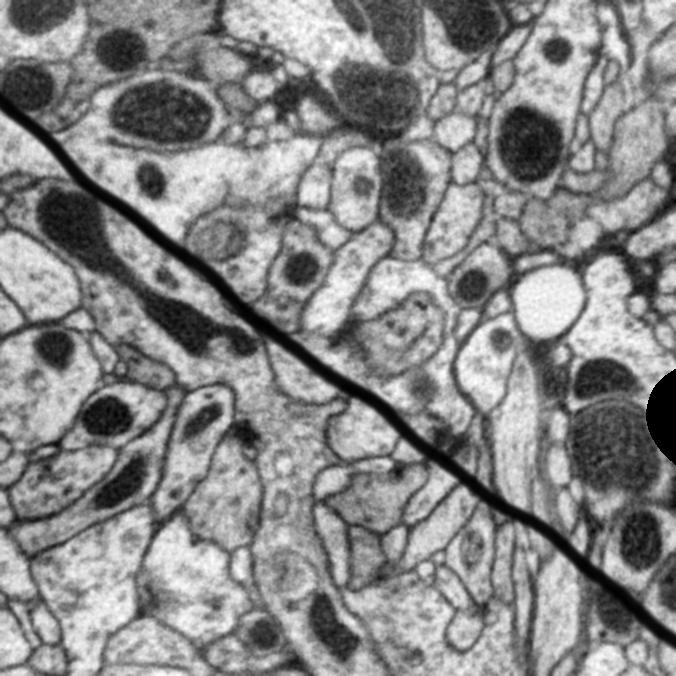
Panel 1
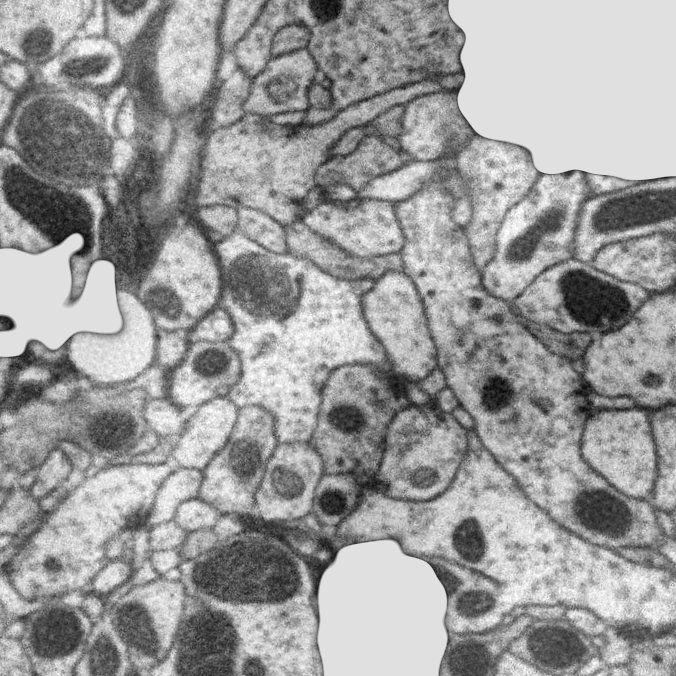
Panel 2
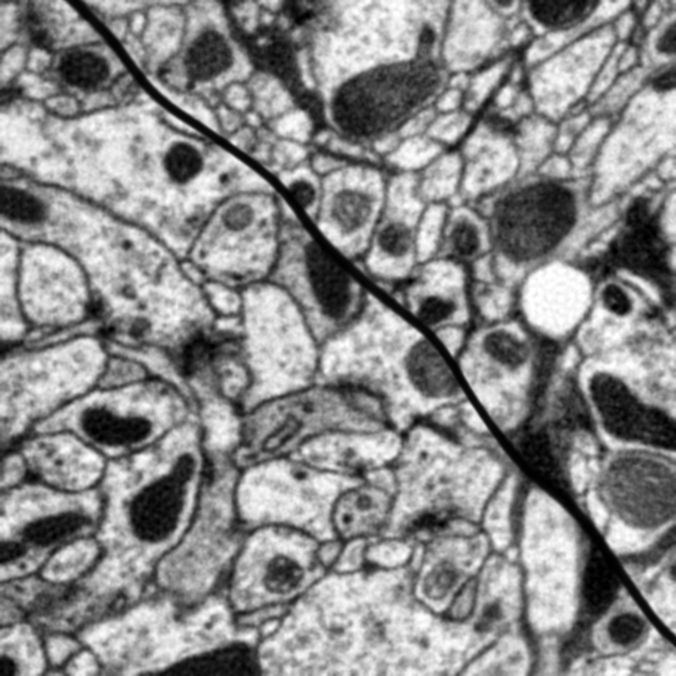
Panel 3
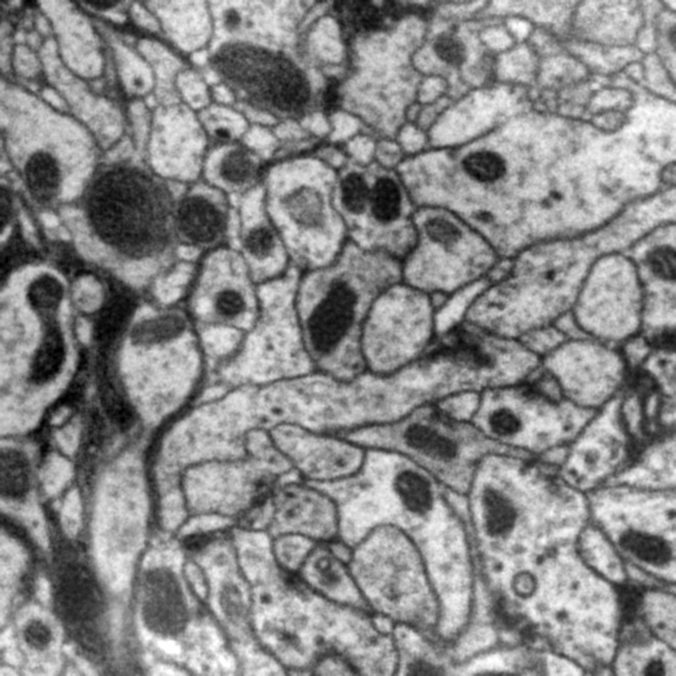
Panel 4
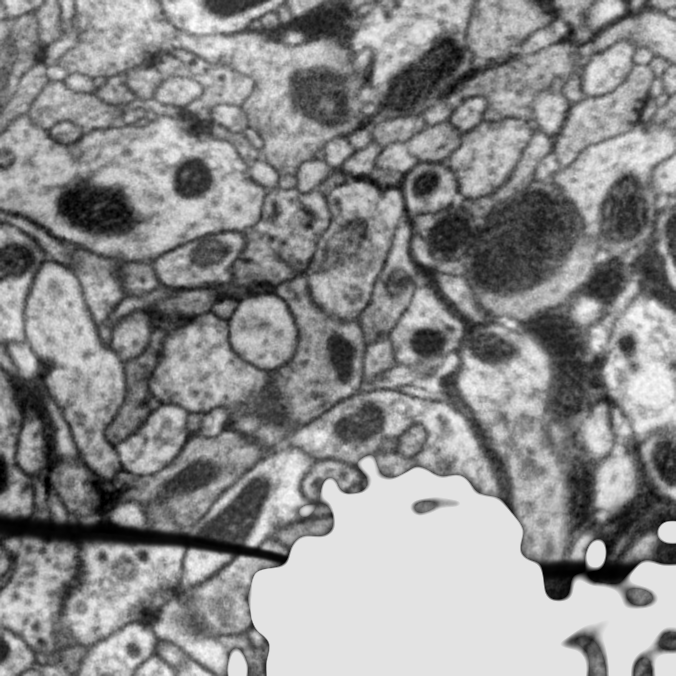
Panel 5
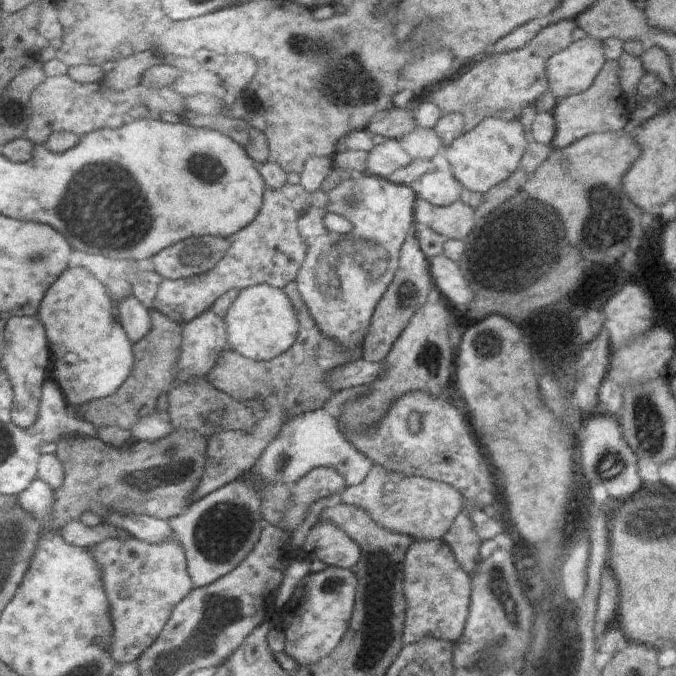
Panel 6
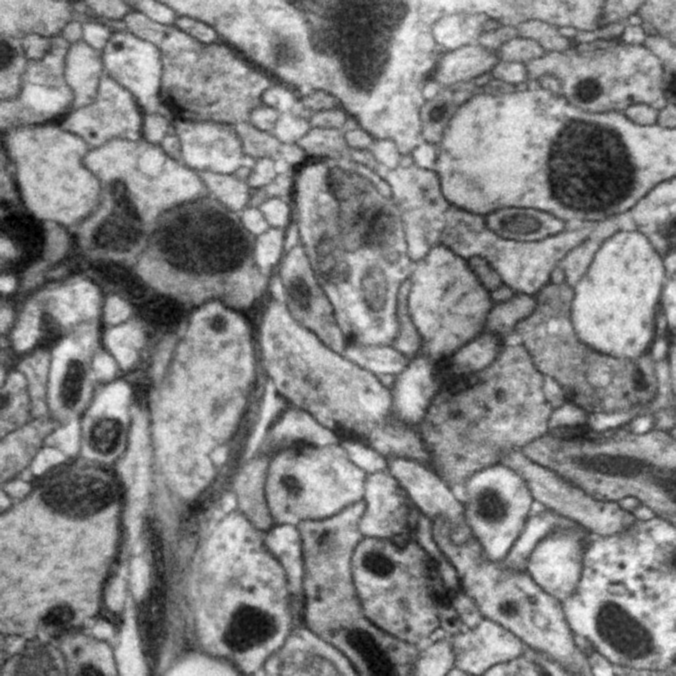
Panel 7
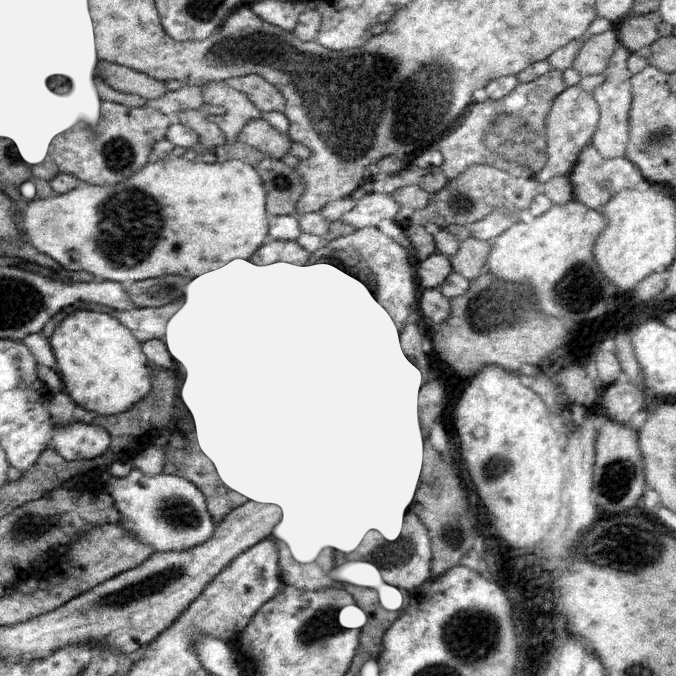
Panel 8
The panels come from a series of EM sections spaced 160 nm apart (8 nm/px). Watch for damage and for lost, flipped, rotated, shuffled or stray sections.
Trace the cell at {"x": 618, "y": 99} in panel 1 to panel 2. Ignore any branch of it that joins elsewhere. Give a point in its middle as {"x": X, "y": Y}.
{"x": 19, "y": 508}

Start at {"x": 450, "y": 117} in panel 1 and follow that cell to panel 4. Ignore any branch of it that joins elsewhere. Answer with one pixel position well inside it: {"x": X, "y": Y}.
{"x": 258, "y": 139}

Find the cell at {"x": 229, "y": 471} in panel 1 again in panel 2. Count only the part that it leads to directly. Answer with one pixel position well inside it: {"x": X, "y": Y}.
{"x": 496, "y": 168}

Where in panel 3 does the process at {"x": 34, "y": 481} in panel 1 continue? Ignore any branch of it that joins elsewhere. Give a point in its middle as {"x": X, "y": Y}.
{"x": 64, "y": 461}

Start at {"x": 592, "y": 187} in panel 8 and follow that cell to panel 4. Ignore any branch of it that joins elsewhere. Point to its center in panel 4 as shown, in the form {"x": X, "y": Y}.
{"x": 103, "y": 118}

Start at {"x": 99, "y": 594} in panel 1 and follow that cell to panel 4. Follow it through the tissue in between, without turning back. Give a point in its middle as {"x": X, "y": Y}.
{"x": 596, "y": 553}

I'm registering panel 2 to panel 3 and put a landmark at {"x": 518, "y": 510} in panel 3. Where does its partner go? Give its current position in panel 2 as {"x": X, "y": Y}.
{"x": 206, "y": 127}

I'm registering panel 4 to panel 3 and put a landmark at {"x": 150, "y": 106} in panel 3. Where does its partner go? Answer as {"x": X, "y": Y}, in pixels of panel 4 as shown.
{"x": 527, "y": 112}

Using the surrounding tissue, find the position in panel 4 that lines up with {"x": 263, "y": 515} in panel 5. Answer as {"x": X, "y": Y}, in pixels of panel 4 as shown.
{"x": 392, "y": 496}

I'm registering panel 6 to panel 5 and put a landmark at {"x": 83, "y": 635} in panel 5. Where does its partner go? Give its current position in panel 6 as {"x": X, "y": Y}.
{"x": 85, "y": 660}

